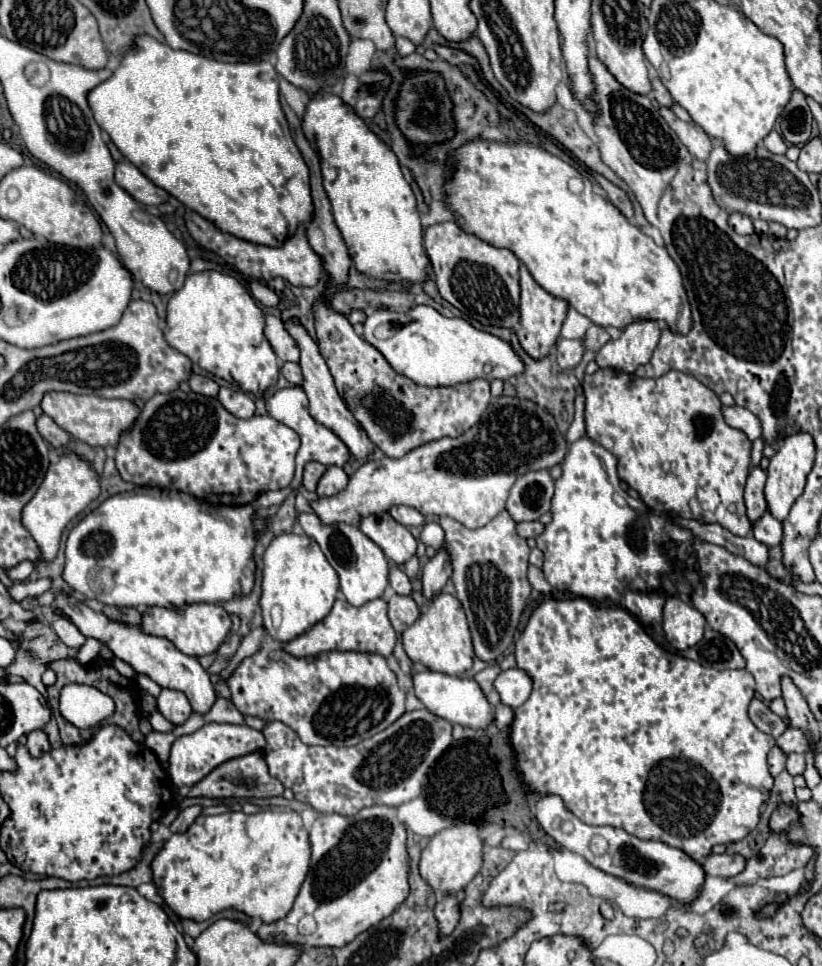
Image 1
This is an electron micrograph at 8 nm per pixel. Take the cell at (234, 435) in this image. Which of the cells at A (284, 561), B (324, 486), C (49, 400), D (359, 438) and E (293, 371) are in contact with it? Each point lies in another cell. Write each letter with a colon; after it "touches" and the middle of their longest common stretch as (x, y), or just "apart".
A: apart
B: apart
C: touches (129, 427)
D: apart
E: apart

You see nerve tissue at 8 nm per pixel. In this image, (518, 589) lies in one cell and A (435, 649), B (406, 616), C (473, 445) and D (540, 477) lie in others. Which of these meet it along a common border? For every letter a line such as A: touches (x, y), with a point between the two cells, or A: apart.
A: touches (467, 624)
B: apart
C: touches (467, 526)
D: touches (510, 515)

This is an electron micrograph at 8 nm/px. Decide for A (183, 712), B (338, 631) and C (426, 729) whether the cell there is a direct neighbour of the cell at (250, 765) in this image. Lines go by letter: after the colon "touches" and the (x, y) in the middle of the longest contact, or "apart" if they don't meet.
A: apart
B: apart
C: touches (269, 773)

